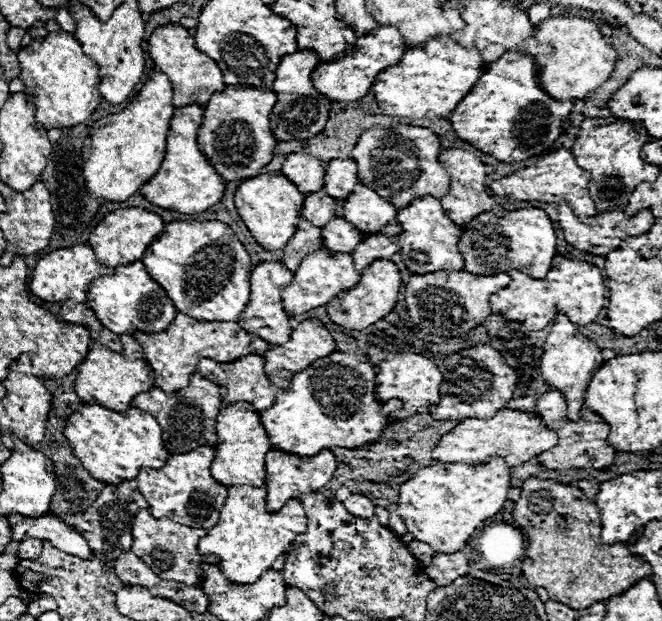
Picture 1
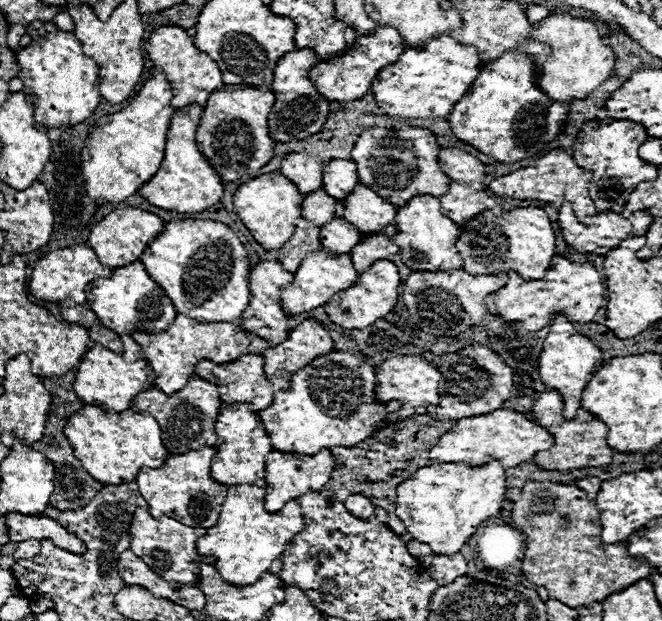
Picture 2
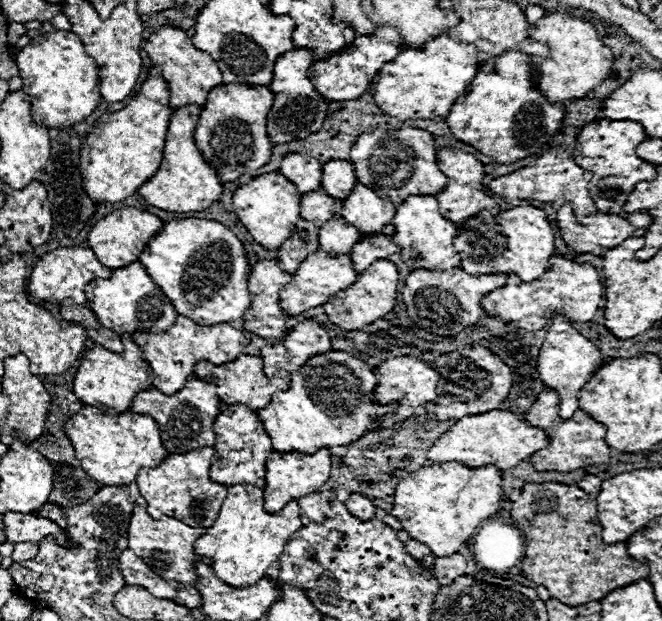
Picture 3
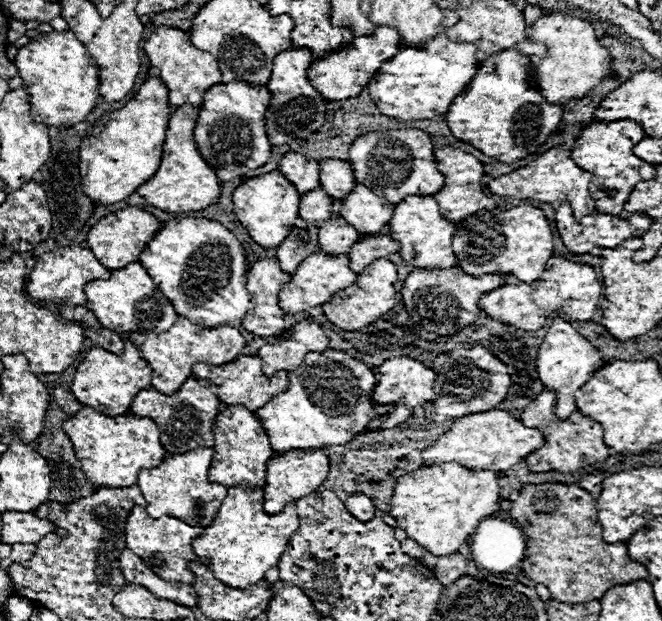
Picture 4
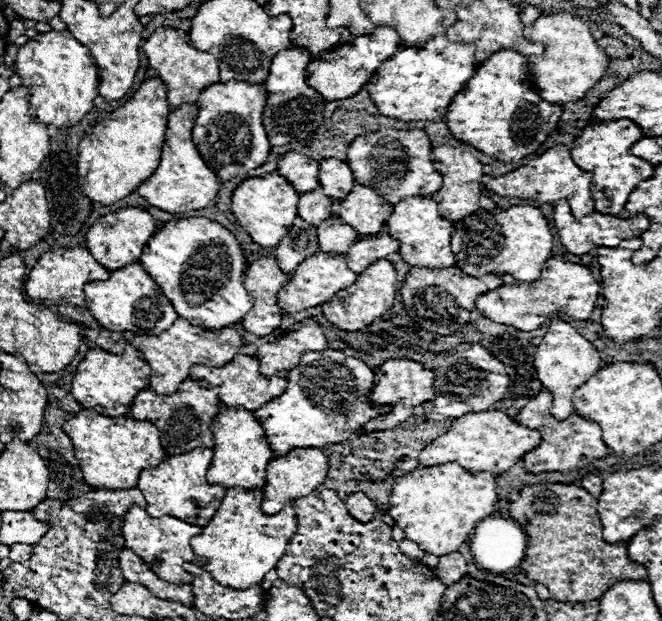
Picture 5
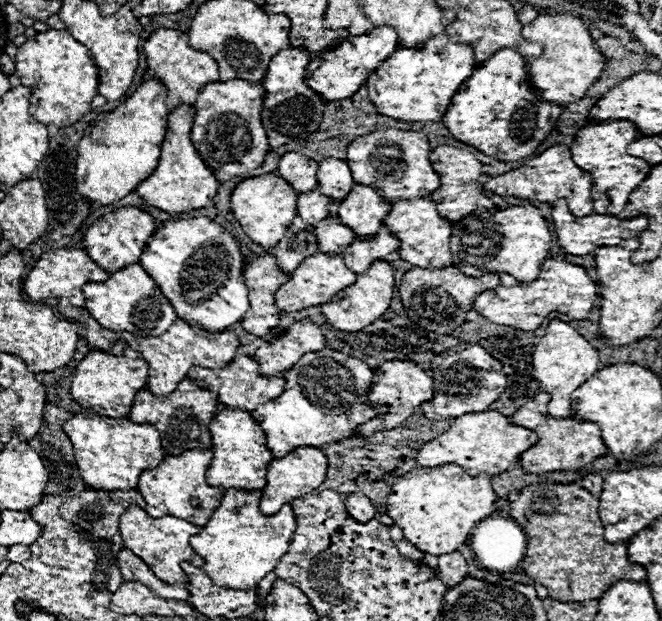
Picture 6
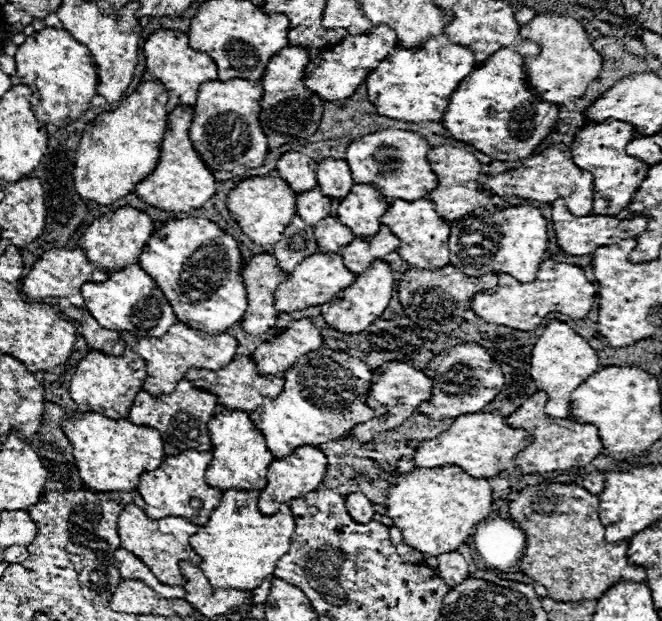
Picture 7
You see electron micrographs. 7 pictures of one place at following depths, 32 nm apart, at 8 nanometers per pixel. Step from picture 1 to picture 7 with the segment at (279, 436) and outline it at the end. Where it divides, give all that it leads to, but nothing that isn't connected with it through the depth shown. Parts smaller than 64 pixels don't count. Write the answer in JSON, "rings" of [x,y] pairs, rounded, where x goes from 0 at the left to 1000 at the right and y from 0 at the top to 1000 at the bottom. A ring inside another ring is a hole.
{"rings":[[[483,560],[459,570],[429,599],[426,631],[378,663],[378,676],[399,699],[405,725],[417,738],[429,738],[453,718],[480,718],[523,705],[538,683],[550,683],[571,670],[571,663],[556,657],[550,641],[544,641],[556,634],[559,612],[562,596],[544,576]]]}

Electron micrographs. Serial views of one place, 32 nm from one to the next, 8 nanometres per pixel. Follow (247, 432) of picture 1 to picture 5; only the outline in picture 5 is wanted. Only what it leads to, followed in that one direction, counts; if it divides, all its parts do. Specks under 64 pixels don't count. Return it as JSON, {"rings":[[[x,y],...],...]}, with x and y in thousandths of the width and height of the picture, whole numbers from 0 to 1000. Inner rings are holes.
{"rings":[[[341,657],[320,676],[317,689],[323,702],[323,741],[320,754],[314,754],[314,776],[338,786],[399,786],[402,750],[414,731],[405,721],[402,699],[381,663],[366,657]]]}

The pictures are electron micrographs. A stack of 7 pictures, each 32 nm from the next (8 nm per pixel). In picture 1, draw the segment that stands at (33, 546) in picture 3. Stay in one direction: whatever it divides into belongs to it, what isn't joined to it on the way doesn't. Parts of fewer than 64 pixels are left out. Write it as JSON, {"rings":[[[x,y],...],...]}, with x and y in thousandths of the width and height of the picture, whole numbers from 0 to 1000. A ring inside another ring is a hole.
{"rings":[[[33,870],[24,895],[30,902],[51,902],[63,889],[63,873],[60,870]]]}

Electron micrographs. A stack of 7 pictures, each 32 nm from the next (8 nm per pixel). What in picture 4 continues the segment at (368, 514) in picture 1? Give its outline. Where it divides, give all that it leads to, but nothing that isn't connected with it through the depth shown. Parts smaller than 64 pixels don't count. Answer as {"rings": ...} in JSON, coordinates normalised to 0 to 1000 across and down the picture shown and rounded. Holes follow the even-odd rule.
{"rings":[[[544,792],[541,795],[529,795],[520,812],[523,812],[526,824],[532,824],[532,831],[538,831],[538,837],[556,841],[556,837],[565,834],[565,821],[568,821],[565,808],[556,799],[544,795]]]}

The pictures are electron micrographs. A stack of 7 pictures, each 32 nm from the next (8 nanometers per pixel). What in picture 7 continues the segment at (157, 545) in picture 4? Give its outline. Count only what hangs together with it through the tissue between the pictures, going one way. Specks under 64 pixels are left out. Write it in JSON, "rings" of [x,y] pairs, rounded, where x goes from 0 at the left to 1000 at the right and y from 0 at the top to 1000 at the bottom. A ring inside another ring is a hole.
{"rings":[[[202,812],[187,815],[187,821],[178,831],[181,879],[190,882],[193,889],[199,889],[205,899],[211,899],[245,940],[263,940],[263,944],[278,940],[278,928],[272,924],[272,915],[269,915],[272,902],[293,908],[293,911],[302,908],[302,895],[284,876],[284,866],[290,860],[296,860],[299,853],[302,853],[302,847],[284,841],[275,831],[254,831],[248,837],[227,837],[221,831],[221,824]]]}

